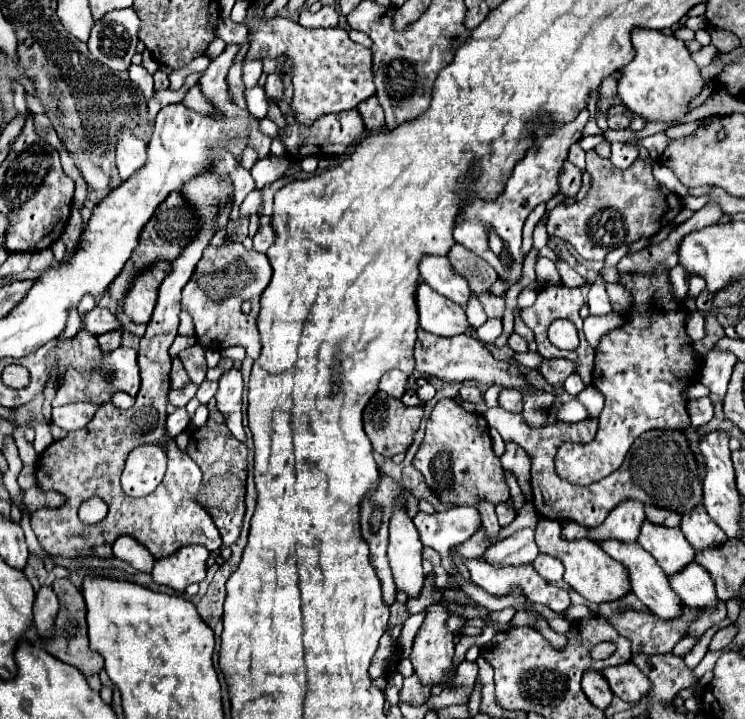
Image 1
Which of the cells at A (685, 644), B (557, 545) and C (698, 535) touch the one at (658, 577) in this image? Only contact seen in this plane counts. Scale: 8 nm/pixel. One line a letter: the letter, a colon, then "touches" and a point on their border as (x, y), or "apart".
A: apart
B: touches (619, 563)
C: apart

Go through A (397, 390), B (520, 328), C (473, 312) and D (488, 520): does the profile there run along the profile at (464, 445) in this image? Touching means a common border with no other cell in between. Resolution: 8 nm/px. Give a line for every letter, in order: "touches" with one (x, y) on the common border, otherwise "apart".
A: apart
B: apart
C: apart
D: touches (487, 501)

